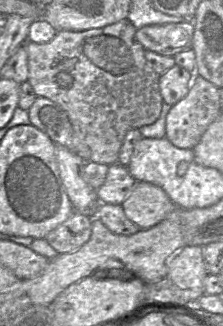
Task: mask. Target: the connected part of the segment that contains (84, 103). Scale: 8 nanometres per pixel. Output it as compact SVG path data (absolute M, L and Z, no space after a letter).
M122 19L102 28L84 31L57 31L49 42L26 41L28 54L28 82L36 96L46 97L65 110L76 136L89 150L88 161L112 165L118 163L119 152L125 135L132 129L153 124L162 109L163 99L159 89L159 77L145 59L143 46L136 40L137 28Z

